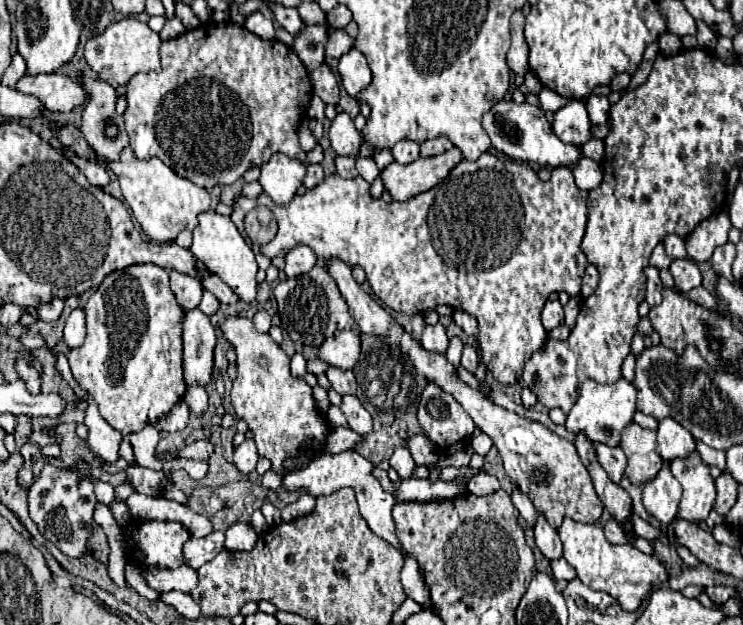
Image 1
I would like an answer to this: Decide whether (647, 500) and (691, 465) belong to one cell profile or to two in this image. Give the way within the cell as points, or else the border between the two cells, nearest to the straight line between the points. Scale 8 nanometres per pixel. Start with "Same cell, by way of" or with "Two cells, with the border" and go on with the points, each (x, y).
Two cells, with the border (667, 465), (672, 471), (672, 476), (681, 484), (682, 489), (677, 517)

